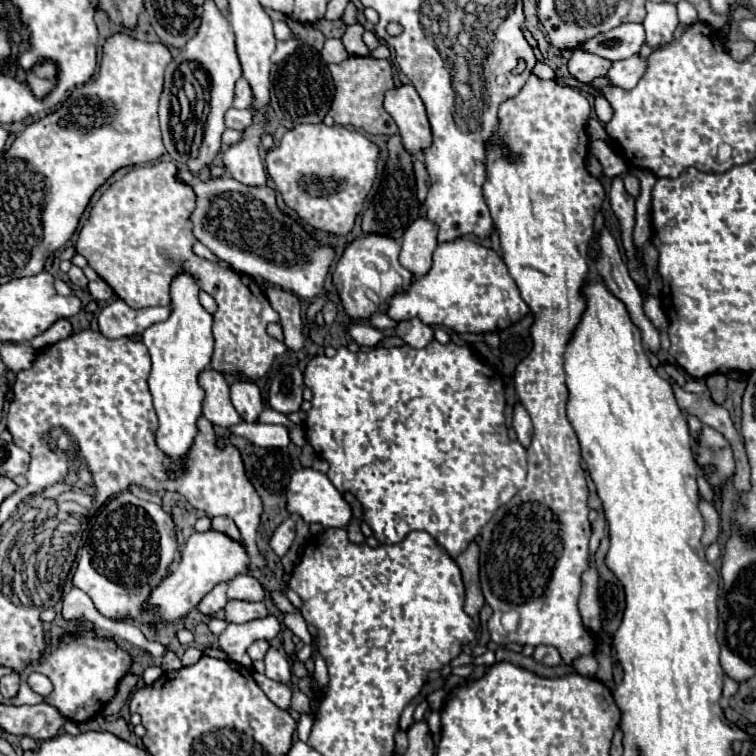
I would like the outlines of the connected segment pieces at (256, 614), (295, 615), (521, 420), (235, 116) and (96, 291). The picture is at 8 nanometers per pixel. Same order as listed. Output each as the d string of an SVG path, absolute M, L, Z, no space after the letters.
M230 600L226 604L226 622L250 622L268 616L264 602L242 602Z
M286 612L286 614L284 614L284 626L286 626L288 630L292 630L292 634L298 636L304 644L310 644L312 636L310 636L308 626L306 626L306 622L304 622L304 618L302 618L300 612Z
M516 404L516 408L514 408L514 430L516 430L518 442L520 442L524 448L528 448L530 442L532 442L534 430L532 430L530 416L528 416L528 412L524 410L522 404Z
M230 108L226 114L224 114L224 122L228 128L232 130L244 130L252 124L252 110L246 108L246 110L238 110L238 108Z
M102 280L88 282L88 292L90 292L93 298L97 301L109 300L110 296L114 294L112 288L110 288L108 284L104 284Z

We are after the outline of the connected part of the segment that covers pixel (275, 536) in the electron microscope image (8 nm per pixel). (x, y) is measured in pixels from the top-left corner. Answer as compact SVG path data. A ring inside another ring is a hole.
M286 518L270 536L270 548L276 552L276 556L284 556L294 540L294 518Z

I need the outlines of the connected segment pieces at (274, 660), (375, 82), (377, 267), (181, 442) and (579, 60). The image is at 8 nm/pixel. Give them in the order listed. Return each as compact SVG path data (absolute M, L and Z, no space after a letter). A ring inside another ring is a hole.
M270 646L268 654L264 656L264 664L266 664L266 676L282 682L282 684L292 684L292 672L290 672L290 662L288 658L276 650L274 646Z
M348 56L340 64L330 64L332 80L334 80L334 100L328 114L334 118L336 124L362 128L368 134L398 134L398 126L394 118L384 110L384 94L394 88L392 80L392 66L388 60L374 60L368 56Z
M366 234L366 236L360 236L358 240L354 240L352 244L346 246L342 258L338 260L336 264L336 270L334 270L334 286L340 294L340 300L348 312L348 316L352 320L368 320L370 314L374 312L384 312L386 310L386 304L378 304L374 300L370 300L368 296L368 290L374 290L374 282L378 282L378 272L384 272L384 270L390 270L394 268L402 280L404 280L404 286L410 284L412 280L412 274L400 266L398 262L398 254L400 254L400 246L388 238L388 236L380 236L380 234Z
M186 272L178 274L172 282L172 316L164 322L150 326L142 334L152 358L152 372L148 378L150 392L154 396L154 410L158 414L156 446L172 460L180 460L188 454L196 434L198 418L202 416L204 390L198 386L198 374L210 366L214 338L212 316L198 302L198 284Z
M584 50L572 52L572 56L568 60L568 72L576 80L580 80L582 84L592 84L596 78L604 76L610 66L612 66L610 60L594 56L594 54L588 54Z

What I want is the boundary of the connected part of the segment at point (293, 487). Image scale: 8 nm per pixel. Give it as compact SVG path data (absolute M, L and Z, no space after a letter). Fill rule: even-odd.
M302 468L292 474L286 488L286 510L294 516L300 516L306 524L322 524L324 528L342 528L348 524L352 512L344 502L340 492L332 486L326 474L316 472L314 468Z

